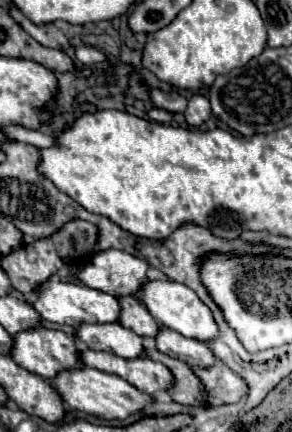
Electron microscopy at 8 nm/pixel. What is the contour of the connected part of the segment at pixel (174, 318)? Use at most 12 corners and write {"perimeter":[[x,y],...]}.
{"perimeter":[[150,280],[136,296],[158,324],[210,342],[220,328],[194,290]]}

